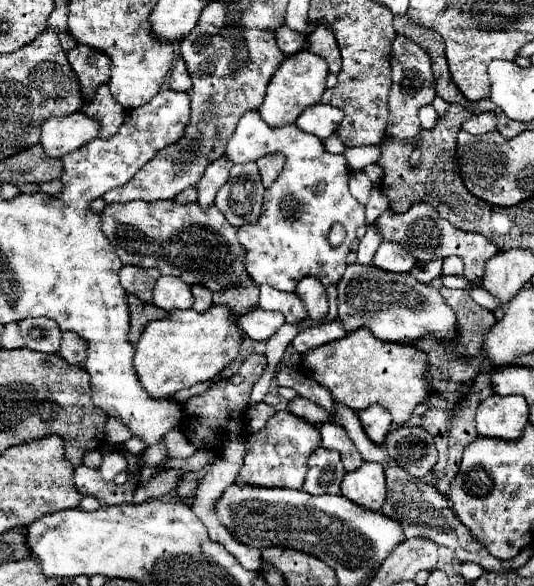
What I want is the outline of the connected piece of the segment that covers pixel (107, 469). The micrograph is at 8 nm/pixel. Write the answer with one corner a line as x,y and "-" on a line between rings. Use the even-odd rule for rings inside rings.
105,453
103,455
103,463
99,467
99,473
105,481
113,481
113,477
121,471
127,469
127,459
119,453

